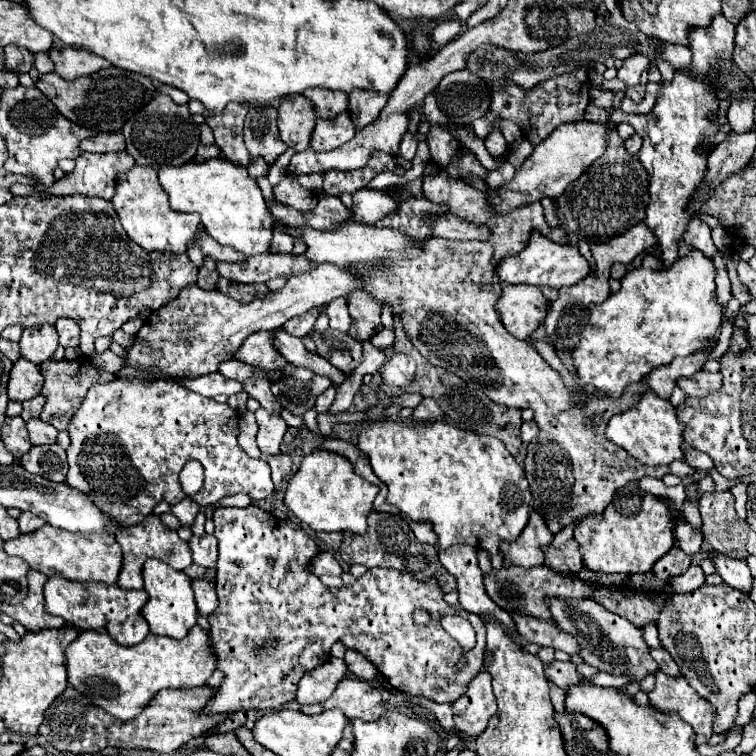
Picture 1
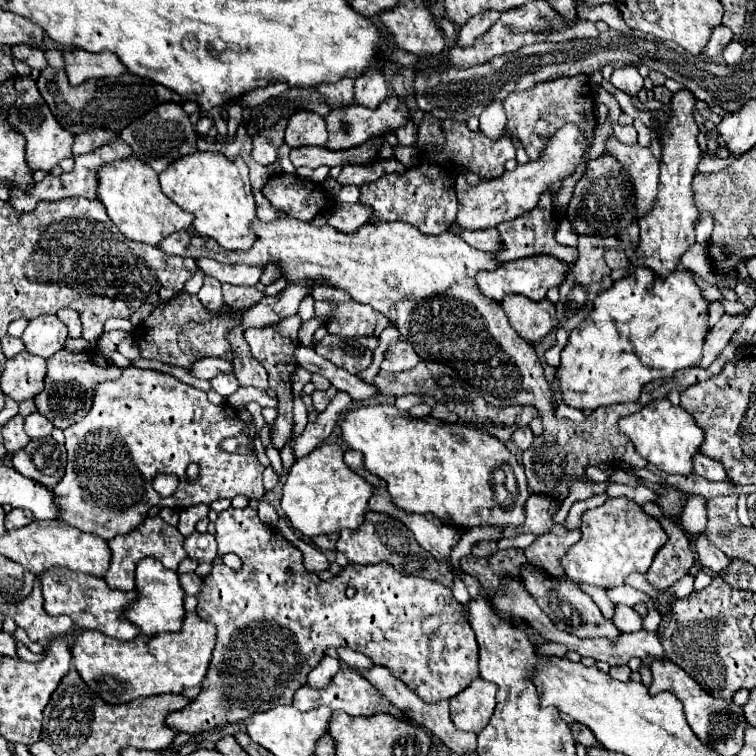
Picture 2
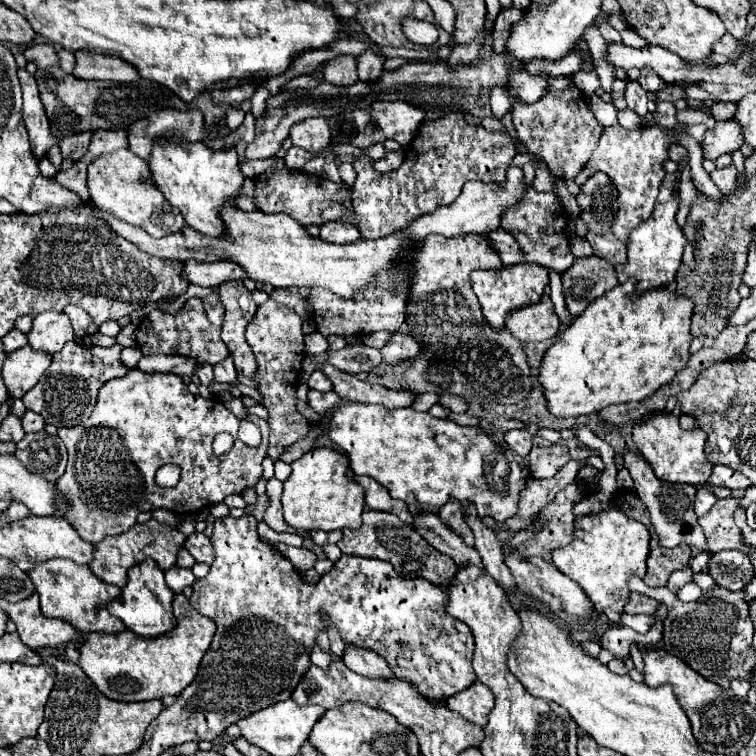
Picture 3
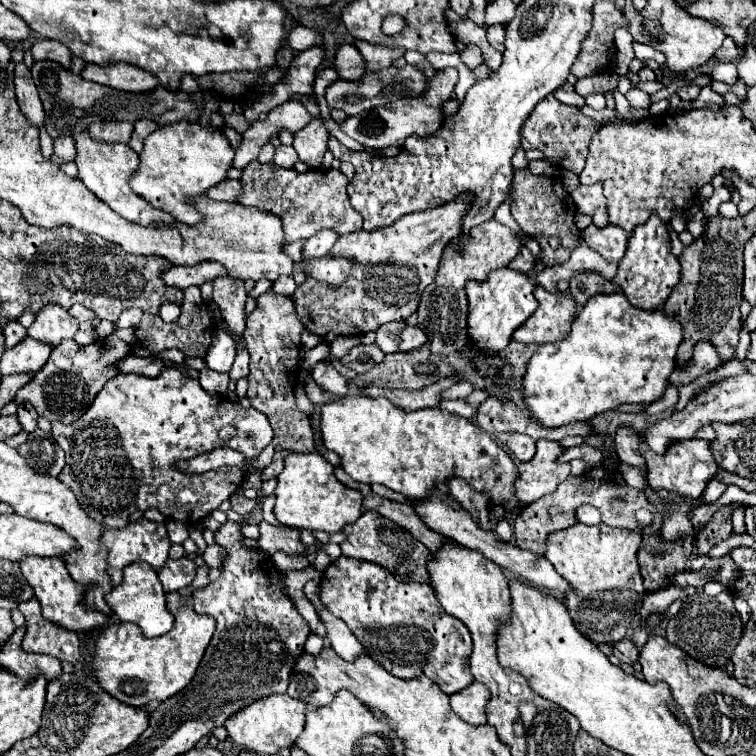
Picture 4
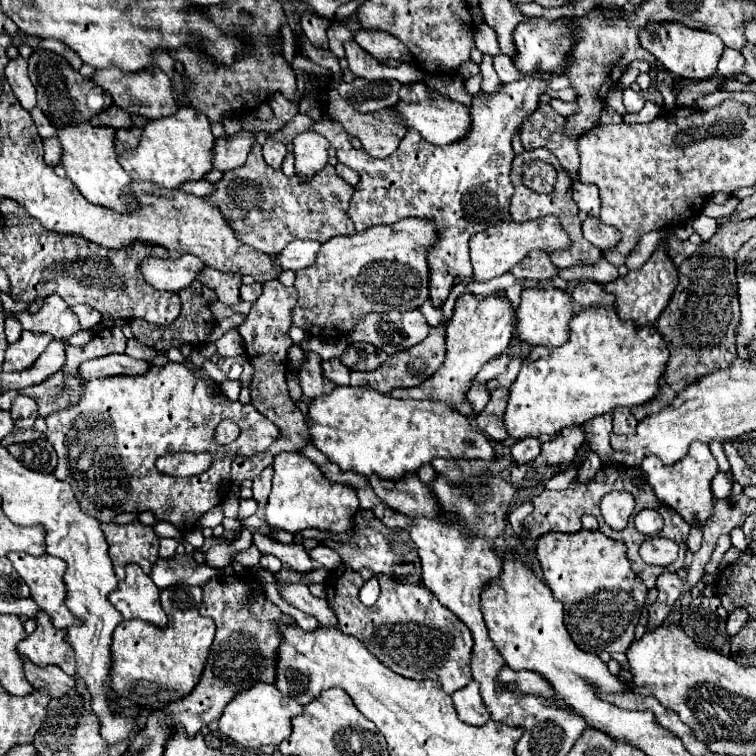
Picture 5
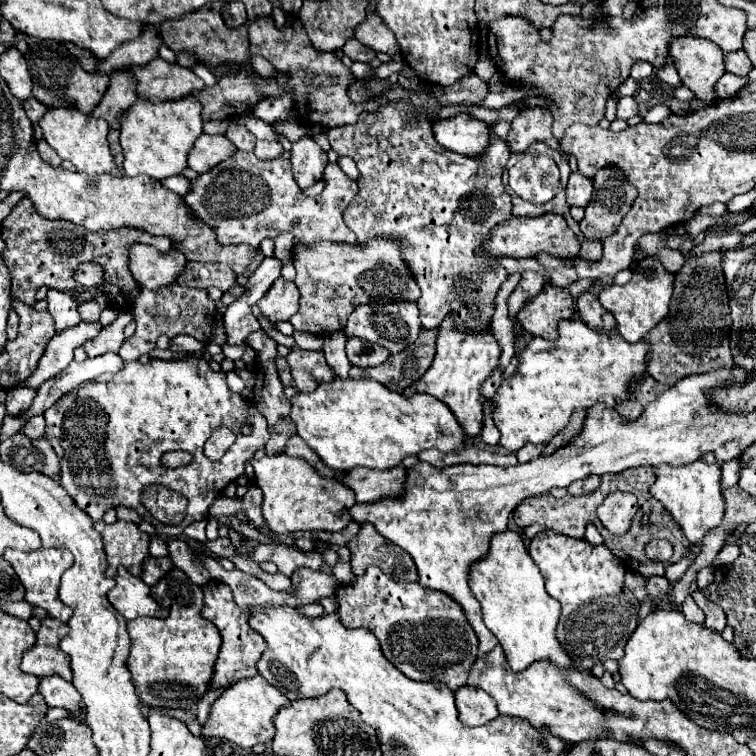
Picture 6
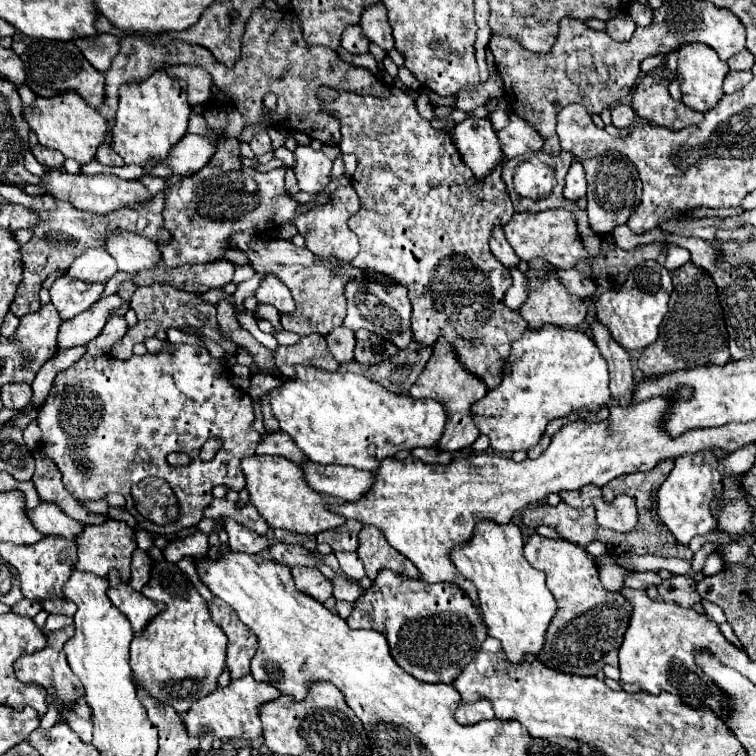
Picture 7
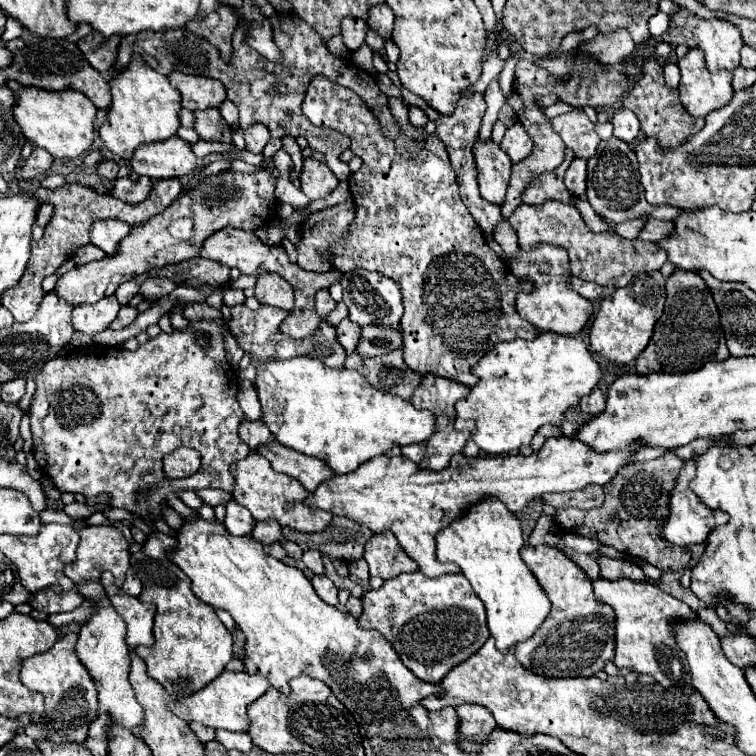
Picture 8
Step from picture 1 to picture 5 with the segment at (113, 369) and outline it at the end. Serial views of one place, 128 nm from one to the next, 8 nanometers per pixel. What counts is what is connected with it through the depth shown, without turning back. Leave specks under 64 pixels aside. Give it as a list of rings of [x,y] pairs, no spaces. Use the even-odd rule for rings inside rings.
[[[236,328],[234,330],[228,330],[214,344],[218,348],[218,356],[220,358],[234,358],[238,354],[244,354],[244,340],[242,340],[242,336],[238,334]]]

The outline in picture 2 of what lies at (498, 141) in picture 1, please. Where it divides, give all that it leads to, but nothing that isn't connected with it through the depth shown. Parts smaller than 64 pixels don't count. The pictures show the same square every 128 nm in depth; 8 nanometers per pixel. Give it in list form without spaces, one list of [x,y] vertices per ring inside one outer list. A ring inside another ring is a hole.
[[[502,102],[490,104],[490,106],[480,114],[480,132],[484,132],[488,138],[492,138],[492,140],[502,138],[504,126],[506,126],[506,116],[504,116]]]

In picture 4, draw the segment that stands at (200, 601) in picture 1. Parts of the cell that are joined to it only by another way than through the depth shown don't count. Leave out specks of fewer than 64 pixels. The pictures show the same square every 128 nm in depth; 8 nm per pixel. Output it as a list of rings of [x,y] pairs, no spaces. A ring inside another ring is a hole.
[[[190,558],[168,560],[168,564],[158,572],[158,578],[166,592],[174,592],[192,584],[194,576],[196,576],[196,564]]]

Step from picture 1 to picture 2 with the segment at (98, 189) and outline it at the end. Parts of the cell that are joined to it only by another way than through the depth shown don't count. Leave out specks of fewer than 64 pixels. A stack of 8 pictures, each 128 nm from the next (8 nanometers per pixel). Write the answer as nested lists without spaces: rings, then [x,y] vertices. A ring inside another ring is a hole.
[[[114,140],[112,144],[106,144],[104,148],[98,148],[92,154],[82,154],[76,156],[76,166],[72,172],[62,174],[62,176],[52,176],[48,174],[40,184],[34,184],[28,190],[12,190],[10,196],[10,204],[14,204],[16,210],[20,212],[30,212],[32,208],[36,208],[38,200],[60,200],[60,198],[70,198],[70,196],[84,196],[84,198],[98,198],[98,172],[104,164],[116,162],[116,160],[126,160],[128,156],[132,156],[132,148],[128,148],[128,144],[124,144],[122,140]]]

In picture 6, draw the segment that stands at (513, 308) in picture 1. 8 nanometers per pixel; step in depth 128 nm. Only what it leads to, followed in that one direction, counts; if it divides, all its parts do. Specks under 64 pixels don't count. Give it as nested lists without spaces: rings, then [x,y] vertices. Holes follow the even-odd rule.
[[[544,284],[542,292],[528,300],[518,312],[518,322],[528,336],[556,340],[556,324],[562,318],[572,318],[574,298],[566,288]]]

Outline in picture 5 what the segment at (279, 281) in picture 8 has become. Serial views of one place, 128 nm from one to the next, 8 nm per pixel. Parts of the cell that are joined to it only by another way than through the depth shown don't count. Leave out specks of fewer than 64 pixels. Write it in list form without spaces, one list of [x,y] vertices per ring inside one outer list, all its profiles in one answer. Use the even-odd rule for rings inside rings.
[[[278,280],[266,282],[260,298],[252,304],[250,314],[246,316],[244,324],[240,324],[238,328],[240,336],[244,338],[246,356],[250,364],[254,366],[254,378],[250,386],[250,398],[252,398],[250,404],[254,404],[258,412],[264,412],[264,416],[268,416],[268,420],[272,420],[278,426],[280,436],[276,444],[272,444],[272,448],[266,448],[264,452],[254,454],[252,460],[244,462],[242,456],[236,456],[232,460],[232,480],[234,482],[254,480],[264,470],[264,466],[272,464],[276,454],[300,452],[310,442],[306,418],[300,412],[300,408],[292,402],[292,398],[288,396],[288,386],[286,386],[286,370],[288,370],[286,358],[288,358],[288,348],[294,344],[292,338],[288,336],[288,330],[292,328],[290,310],[294,308],[294,304],[296,304],[296,288],[286,288]]]

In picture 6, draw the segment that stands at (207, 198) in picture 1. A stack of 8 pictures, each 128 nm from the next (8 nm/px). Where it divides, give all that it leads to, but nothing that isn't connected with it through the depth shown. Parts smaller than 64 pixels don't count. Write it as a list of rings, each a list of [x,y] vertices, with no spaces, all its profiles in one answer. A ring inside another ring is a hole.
[[[190,94],[176,102],[150,104],[146,100],[136,100],[136,104],[122,116],[120,146],[124,154],[124,174],[138,176],[146,174],[154,180],[164,180],[174,174],[184,174],[188,168],[188,154],[202,134],[202,104]]]

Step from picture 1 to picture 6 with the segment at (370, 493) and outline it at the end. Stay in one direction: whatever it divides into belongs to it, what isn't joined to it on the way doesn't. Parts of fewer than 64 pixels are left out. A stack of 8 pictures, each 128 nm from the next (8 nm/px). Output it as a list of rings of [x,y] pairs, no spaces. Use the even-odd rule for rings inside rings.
[[[276,454],[252,460],[252,466],[256,484],[260,484],[264,492],[262,514],[274,534],[288,534],[296,530],[340,532],[352,522],[350,508],[356,504],[352,490],[332,478],[322,478],[304,458]]]

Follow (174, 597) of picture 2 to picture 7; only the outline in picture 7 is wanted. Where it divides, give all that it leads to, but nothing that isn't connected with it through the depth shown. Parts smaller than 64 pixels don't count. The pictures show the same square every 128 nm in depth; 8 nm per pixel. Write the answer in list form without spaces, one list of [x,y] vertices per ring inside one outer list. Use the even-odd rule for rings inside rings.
[[[112,570],[108,574],[108,580],[110,580],[110,590],[108,590],[110,602],[122,614],[126,614],[126,618],[130,620],[136,634],[142,632],[142,628],[148,624],[148,620],[160,612],[156,602],[148,600],[144,594],[136,592],[130,584],[122,582],[120,572],[116,572],[116,570]]]

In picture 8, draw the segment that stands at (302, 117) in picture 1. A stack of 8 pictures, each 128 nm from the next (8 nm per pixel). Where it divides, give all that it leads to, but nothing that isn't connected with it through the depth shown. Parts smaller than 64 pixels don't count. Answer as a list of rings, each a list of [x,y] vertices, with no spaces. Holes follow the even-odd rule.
[[[306,158],[300,172],[300,188],[310,200],[318,200],[328,196],[336,186],[338,178],[332,174],[328,164],[318,162],[314,158]]]

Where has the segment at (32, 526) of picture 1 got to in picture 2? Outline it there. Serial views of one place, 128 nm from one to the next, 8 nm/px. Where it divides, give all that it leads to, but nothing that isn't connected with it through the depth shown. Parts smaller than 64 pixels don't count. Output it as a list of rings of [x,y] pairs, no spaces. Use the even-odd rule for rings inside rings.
[[[14,508],[8,516],[6,516],[6,528],[8,530],[18,530],[18,528],[24,528],[28,524],[34,522],[34,516],[32,512],[24,512],[20,508]]]

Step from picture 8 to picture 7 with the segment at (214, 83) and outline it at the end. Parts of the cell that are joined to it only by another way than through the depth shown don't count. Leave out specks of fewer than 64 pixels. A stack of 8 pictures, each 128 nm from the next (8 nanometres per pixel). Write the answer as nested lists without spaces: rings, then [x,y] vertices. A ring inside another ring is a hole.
[[[170,66],[168,74],[186,82],[187,99],[190,104],[200,104],[210,98],[212,92],[212,78],[208,78],[202,68],[196,66]]]

